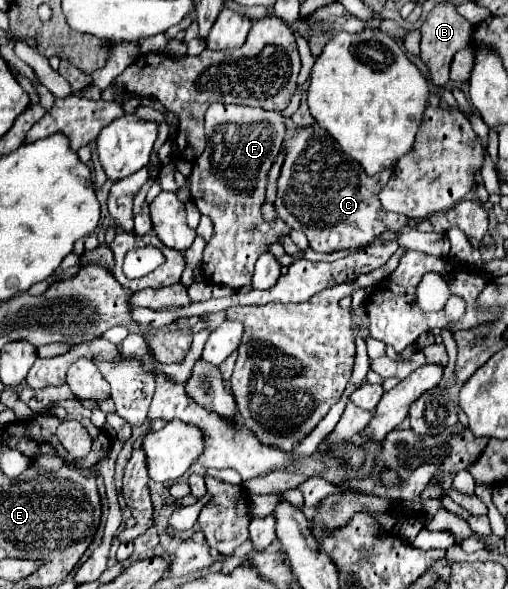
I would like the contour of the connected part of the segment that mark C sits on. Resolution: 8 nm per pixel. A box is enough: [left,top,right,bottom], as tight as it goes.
[274,123,408,251]

